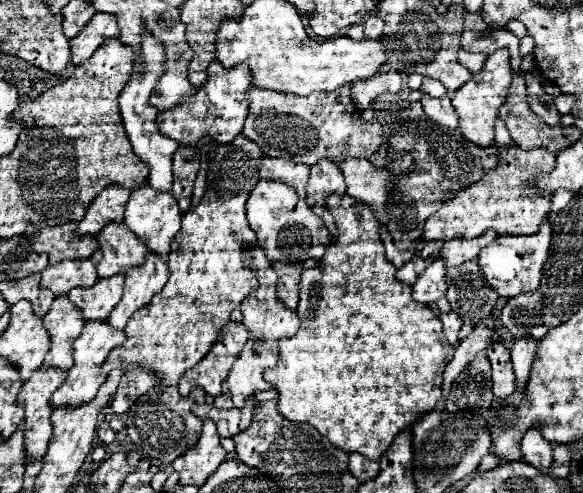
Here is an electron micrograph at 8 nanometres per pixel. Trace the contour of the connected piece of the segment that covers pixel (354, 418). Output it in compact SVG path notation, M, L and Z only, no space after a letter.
M347 193L345 195L333 195L333 197L329 197L327 209L331 211L339 233L335 237L331 237L331 243L325 247L325 255L321 257L321 261L315 267L311 267L305 273L301 273L299 307L297 307L297 317L301 319L301 327L299 327L299 331L293 337L283 337L279 341L279 361L277 361L277 367L267 369L263 373L263 377L265 377L265 381L269 381L279 391L277 407L279 407L279 411L289 421L305 421L305 423L313 425L321 435L325 435L333 445L337 445L337 447L341 447L345 451L361 453L361 455L369 457L371 461L379 461L379 457L387 451L387 447L391 445L391 441L395 439L395 435L399 431L403 431L405 427L409 427L423 413L435 409L435 405L441 399L441 375L443 375L445 365L453 357L455 349L445 341L445 337L441 333L441 321L433 315L433 311L427 305L421 305L421 303L413 301L413 297L411 297L411 285L397 281L397 277L395 277L397 269L385 257L385 245L383 245L381 235L379 235L379 221L375 219L373 211L365 203L349 197Z

